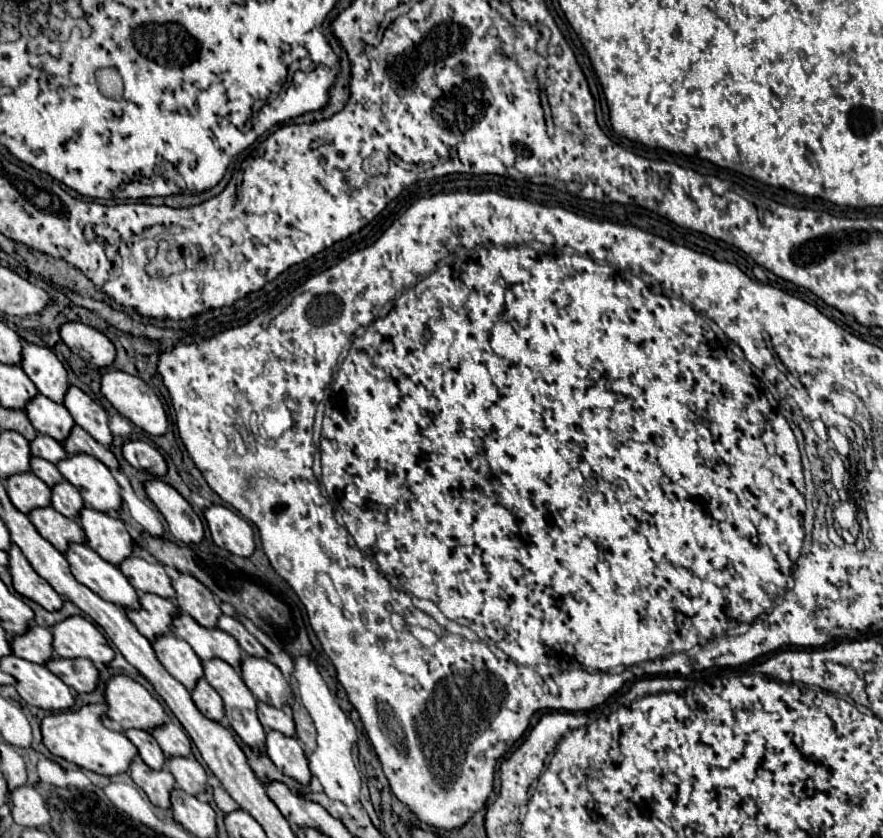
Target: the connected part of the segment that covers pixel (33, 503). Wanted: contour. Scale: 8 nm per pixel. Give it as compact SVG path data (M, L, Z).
M33 472L11 474L7 478L7 494L11 502L25 514L33 508L51 504L51 488L43 484L43 480L39 480Z

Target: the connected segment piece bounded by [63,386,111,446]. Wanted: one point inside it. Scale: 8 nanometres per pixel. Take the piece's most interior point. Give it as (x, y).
(85, 412)

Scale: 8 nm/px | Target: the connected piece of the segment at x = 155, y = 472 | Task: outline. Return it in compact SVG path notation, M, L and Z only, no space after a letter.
M127 440L123 444L123 458L137 470L143 470L151 476L163 476L167 472L167 464L163 456L151 444L143 440Z

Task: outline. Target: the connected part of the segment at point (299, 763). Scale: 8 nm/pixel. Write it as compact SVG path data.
M269 730L267 740L265 740L265 750L267 750L267 756L273 760L273 764L283 774L295 778L301 784L309 784L311 772L307 766L305 752L297 738Z

